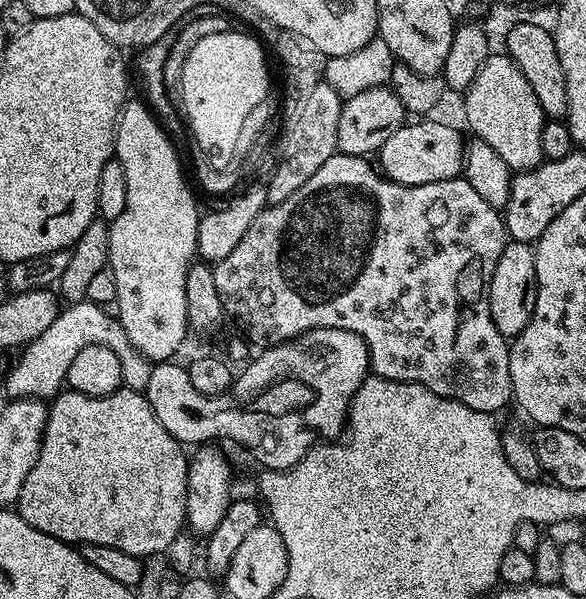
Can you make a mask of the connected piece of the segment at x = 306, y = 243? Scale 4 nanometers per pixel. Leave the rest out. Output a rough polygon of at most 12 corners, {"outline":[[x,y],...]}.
{"outline":[[337,152],[214,266],[260,348],[513,401],[501,211]]}

